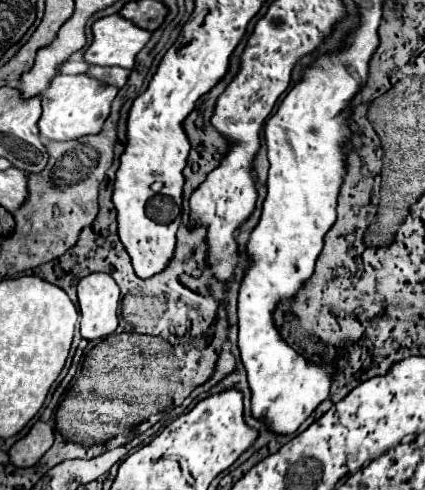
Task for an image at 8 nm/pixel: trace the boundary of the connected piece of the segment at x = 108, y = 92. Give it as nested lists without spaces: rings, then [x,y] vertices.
[[[58,74],[50,88],[42,94],[42,116],[38,122],[40,134],[44,140],[76,140],[80,136],[98,134],[102,130],[104,120],[110,114],[112,100],[116,98],[118,88],[98,82],[88,74]]]

